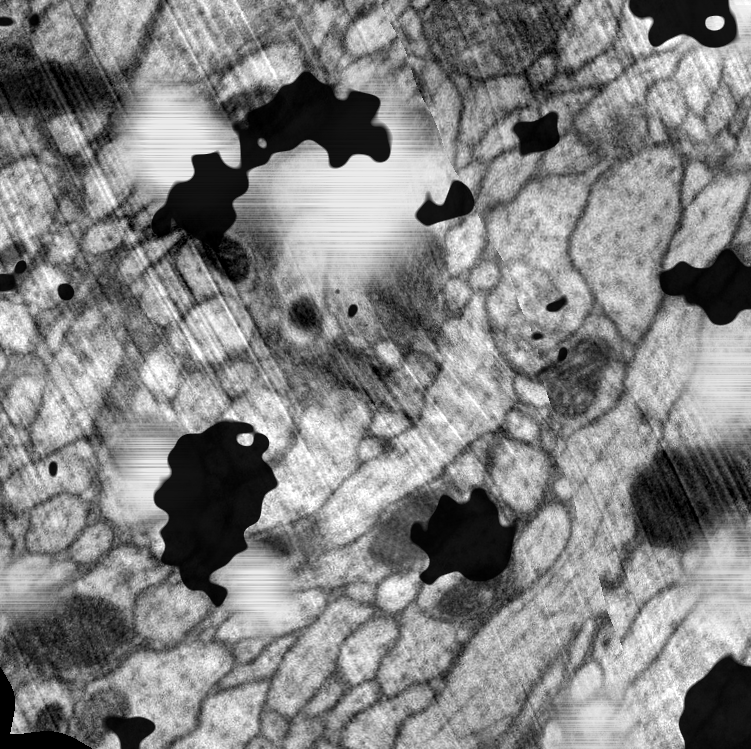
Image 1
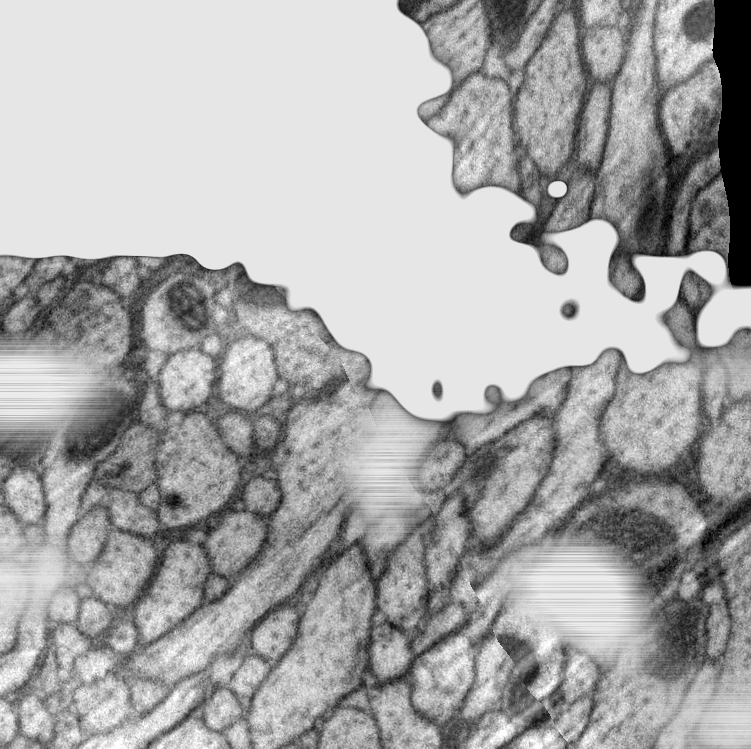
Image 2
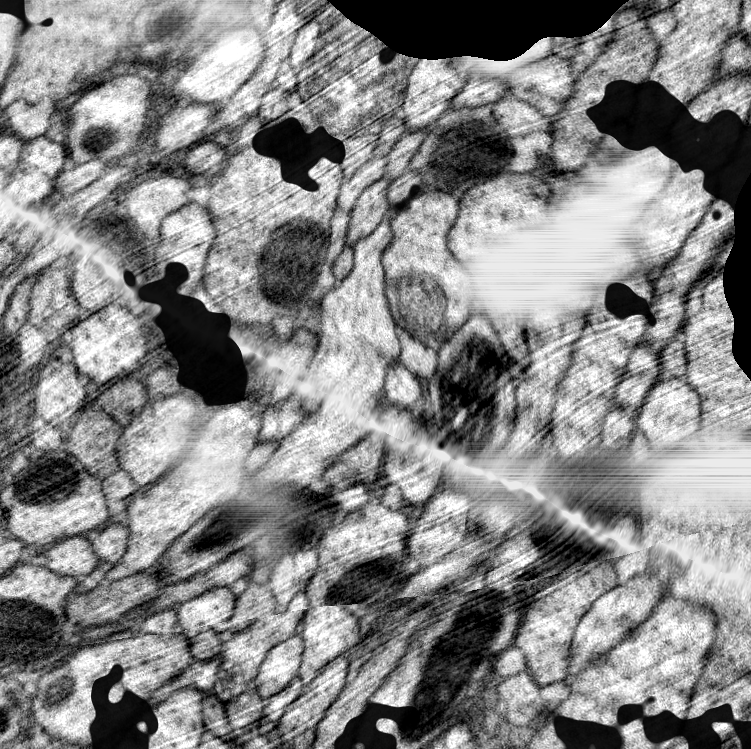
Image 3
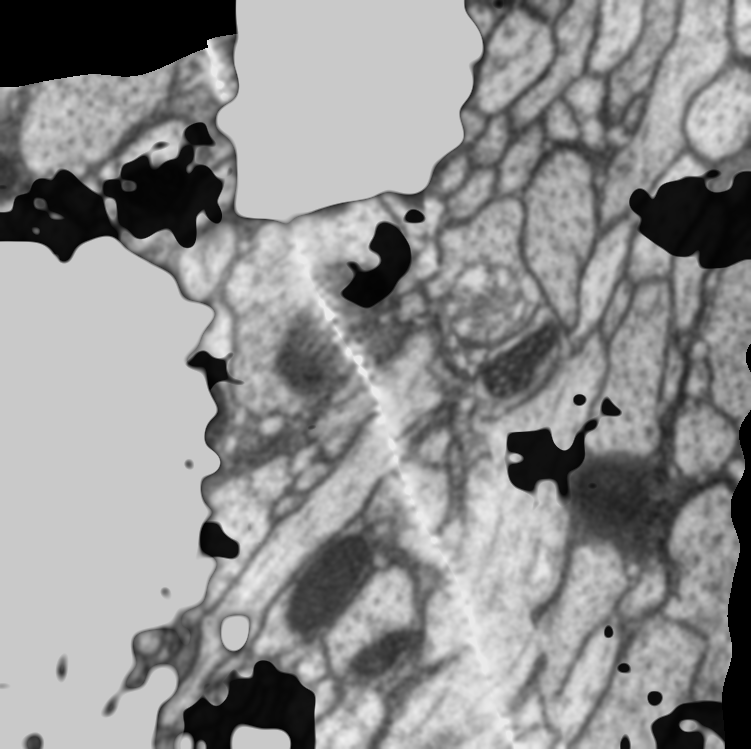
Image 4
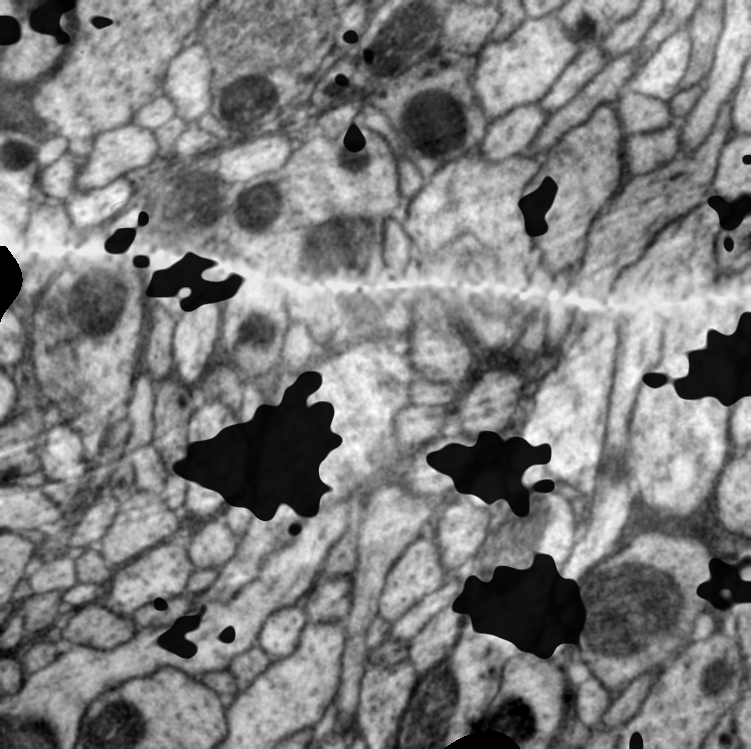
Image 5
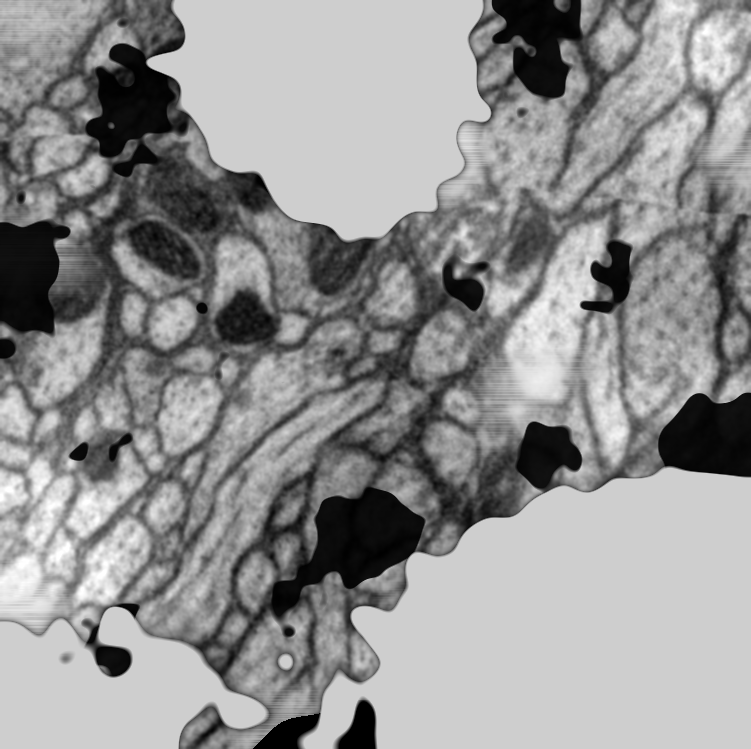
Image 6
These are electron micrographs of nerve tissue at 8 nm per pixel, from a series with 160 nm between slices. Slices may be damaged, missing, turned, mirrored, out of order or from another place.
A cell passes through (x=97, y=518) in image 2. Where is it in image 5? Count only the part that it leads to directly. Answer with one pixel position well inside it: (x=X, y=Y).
(x=96, y=523)

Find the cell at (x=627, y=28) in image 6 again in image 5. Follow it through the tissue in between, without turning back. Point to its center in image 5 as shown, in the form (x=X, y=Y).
(x=647, y=152)

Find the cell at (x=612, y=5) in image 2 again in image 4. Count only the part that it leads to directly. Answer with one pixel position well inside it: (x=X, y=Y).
(x=622, y=21)

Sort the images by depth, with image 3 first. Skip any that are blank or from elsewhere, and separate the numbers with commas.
3, 1, 4, 6, 5, 2

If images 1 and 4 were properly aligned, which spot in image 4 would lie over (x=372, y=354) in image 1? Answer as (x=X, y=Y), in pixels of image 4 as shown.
(x=280, y=420)

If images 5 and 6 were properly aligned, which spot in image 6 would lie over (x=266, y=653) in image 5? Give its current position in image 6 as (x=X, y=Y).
(x=247, y=616)

